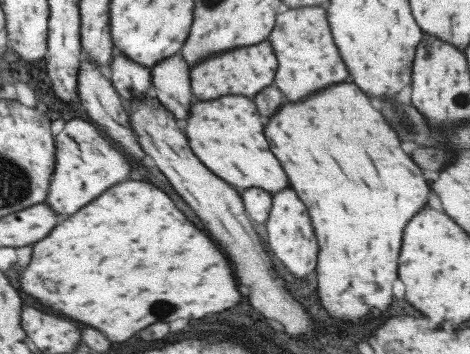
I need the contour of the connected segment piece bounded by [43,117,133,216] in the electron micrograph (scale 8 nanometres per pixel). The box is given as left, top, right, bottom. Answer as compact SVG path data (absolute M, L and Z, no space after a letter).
M74 117L65 121L62 130L54 136L55 144L55 166L51 175L51 186L47 188L47 196L45 196L45 204L59 216L63 214L73 214L77 212L81 206L85 206L87 202L91 202L95 196L99 196L99 192L107 190L109 186L121 182L123 178L127 178L132 172L131 161L127 160L124 153L121 153L114 148L99 135L97 129L89 122Z

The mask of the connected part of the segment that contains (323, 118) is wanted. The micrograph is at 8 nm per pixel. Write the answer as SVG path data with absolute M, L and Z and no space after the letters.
M345 82L335 84L331 88L325 88L323 92L317 92L315 96L309 96L307 100L301 100L301 104L283 104L269 118L269 124L265 126L265 136L267 136L271 152L281 162L281 166L283 166L287 178L289 178L291 188L297 192L297 198L307 208L307 216L309 216L311 226L313 226L313 234L315 234L315 240L317 240L317 246L319 246L317 249L317 266L315 266L319 304L327 310L327 314L331 318L337 318L337 320L347 322L351 326L357 324L357 322L361 322L361 324L363 322L379 322L385 316L385 312L391 304L391 284L397 278L397 252L399 252L399 244L401 244L401 232L403 232L405 224L427 204L427 198L429 198L429 182L421 175L422 170L411 162L411 158L405 152L401 152L395 132L389 128L389 124L383 122L381 114L371 108L369 98L363 92L359 92L359 88L355 88L355 84L345 84Z

